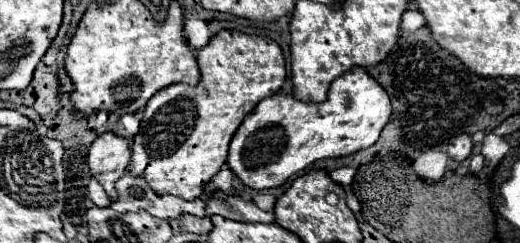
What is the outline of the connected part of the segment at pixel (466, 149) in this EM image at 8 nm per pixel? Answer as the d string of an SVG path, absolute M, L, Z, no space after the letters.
M459 133L459 135L451 137L451 141L447 145L449 157L453 157L455 161L465 161L471 155L471 149L473 149L473 141L471 141L469 133Z

